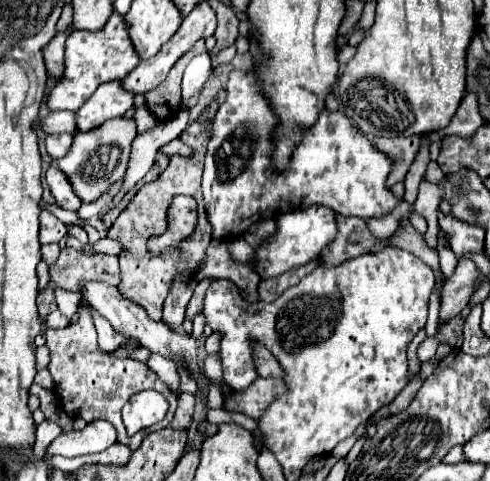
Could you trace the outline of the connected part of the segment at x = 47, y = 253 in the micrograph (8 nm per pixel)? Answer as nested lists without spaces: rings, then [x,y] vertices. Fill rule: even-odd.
[[[44,244],[42,246],[42,260],[50,266],[50,264],[54,264],[56,260],[58,260],[58,256],[60,256],[60,246],[58,244]]]

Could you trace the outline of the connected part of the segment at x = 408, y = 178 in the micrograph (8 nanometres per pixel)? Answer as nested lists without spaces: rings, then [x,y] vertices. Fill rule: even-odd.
[[[420,148],[414,164],[410,166],[404,179],[404,201],[410,205],[417,198],[419,184],[424,179],[424,172],[426,172],[426,164],[428,164],[428,148]]]

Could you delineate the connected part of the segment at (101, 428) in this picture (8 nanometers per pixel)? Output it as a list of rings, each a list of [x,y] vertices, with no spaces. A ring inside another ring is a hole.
[[[96,420],[90,422],[82,432],[70,430],[62,432],[44,452],[44,458],[48,456],[82,456],[82,454],[94,454],[102,452],[108,446],[116,444],[116,430],[108,420]]]

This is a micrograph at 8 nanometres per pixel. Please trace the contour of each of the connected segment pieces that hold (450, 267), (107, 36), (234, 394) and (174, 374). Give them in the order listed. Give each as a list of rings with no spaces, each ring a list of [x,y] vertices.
[[[440,229],[437,237],[437,247],[439,255],[439,263],[442,274],[449,278],[453,273],[458,264],[458,259],[452,252],[450,246],[448,245],[445,233]]]
[[[112,14],[106,22],[106,28],[100,32],[82,32],[74,30],[66,40],[66,58],[64,58],[64,74],[56,82],[56,86],[48,94],[48,110],[70,110],[76,112],[92,94],[94,90],[110,80],[122,80],[138,66],[138,54],[126,36],[126,24],[122,24],[120,14]]]
[[[256,378],[246,390],[228,390],[224,392],[224,410],[242,412],[254,420],[262,416],[268,404],[284,392],[284,384],[280,378]]]
[[[150,354],[146,366],[156,372],[174,392],[178,390],[178,384],[180,384],[180,378],[178,378],[178,370],[176,370],[176,362],[168,356],[162,356],[162,354]]]

